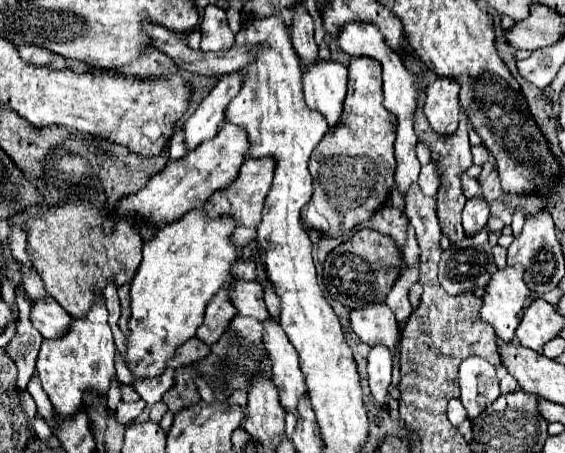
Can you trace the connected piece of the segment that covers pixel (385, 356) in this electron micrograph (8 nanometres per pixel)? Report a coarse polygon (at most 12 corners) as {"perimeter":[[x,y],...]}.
{"perimeter":[[371,346],[367,374],[373,398],[387,406],[391,350]]}

